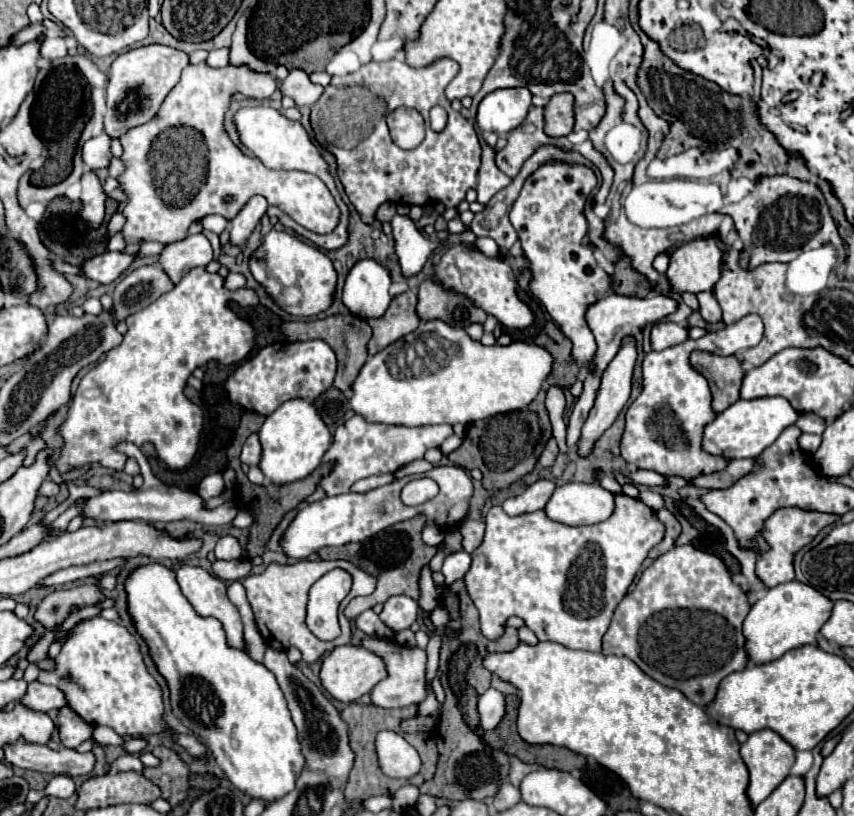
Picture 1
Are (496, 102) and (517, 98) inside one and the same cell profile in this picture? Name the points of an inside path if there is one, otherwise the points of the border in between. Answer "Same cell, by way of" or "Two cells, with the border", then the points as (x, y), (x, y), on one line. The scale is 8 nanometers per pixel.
Same cell, by way of (495, 100)

